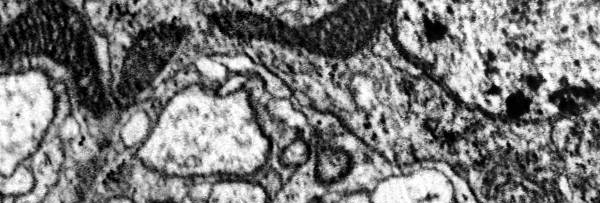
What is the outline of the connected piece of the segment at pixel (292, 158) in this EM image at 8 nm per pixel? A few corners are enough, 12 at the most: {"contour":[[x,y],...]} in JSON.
{"contour":[[296,138],[282,152],[284,164],[304,164],[310,148]]}

